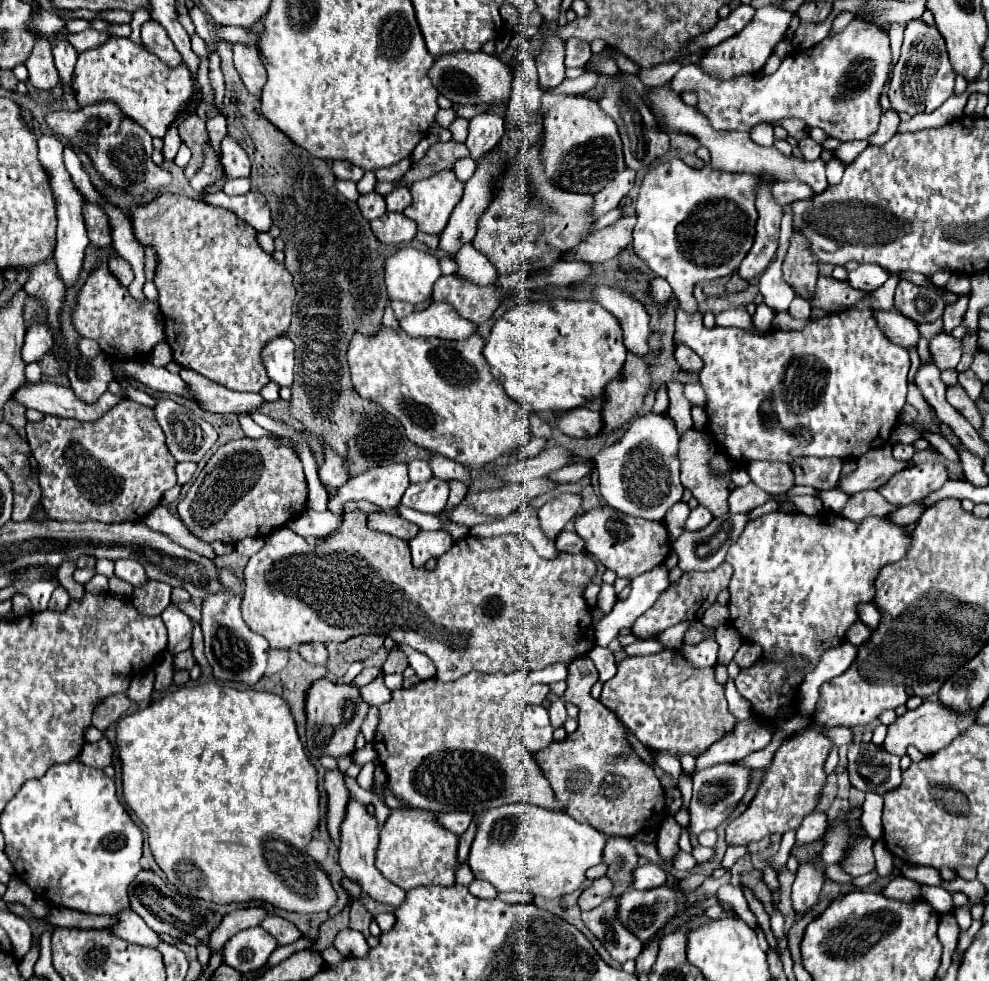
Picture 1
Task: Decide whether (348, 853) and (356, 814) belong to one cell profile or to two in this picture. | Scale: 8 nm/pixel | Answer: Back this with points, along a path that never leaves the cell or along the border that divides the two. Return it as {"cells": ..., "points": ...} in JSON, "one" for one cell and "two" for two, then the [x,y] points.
{"cells":"one","points":[[352,851],[352,837]]}

